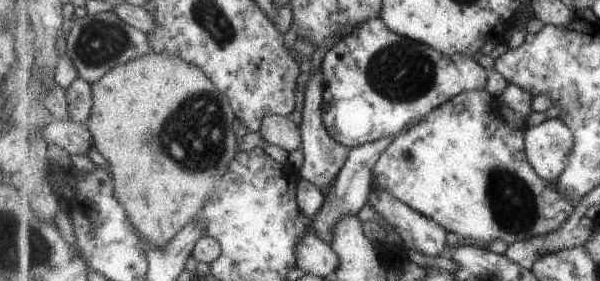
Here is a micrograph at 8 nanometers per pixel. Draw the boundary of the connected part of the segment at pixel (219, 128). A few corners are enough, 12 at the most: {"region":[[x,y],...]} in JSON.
{"region":[[155,52],[92,84],[87,123],[153,248],[239,151],[214,81]]}

